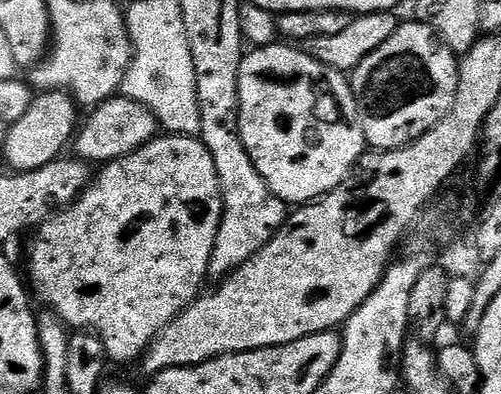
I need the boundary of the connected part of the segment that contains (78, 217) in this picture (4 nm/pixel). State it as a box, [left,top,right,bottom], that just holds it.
[30,134,222,364]

